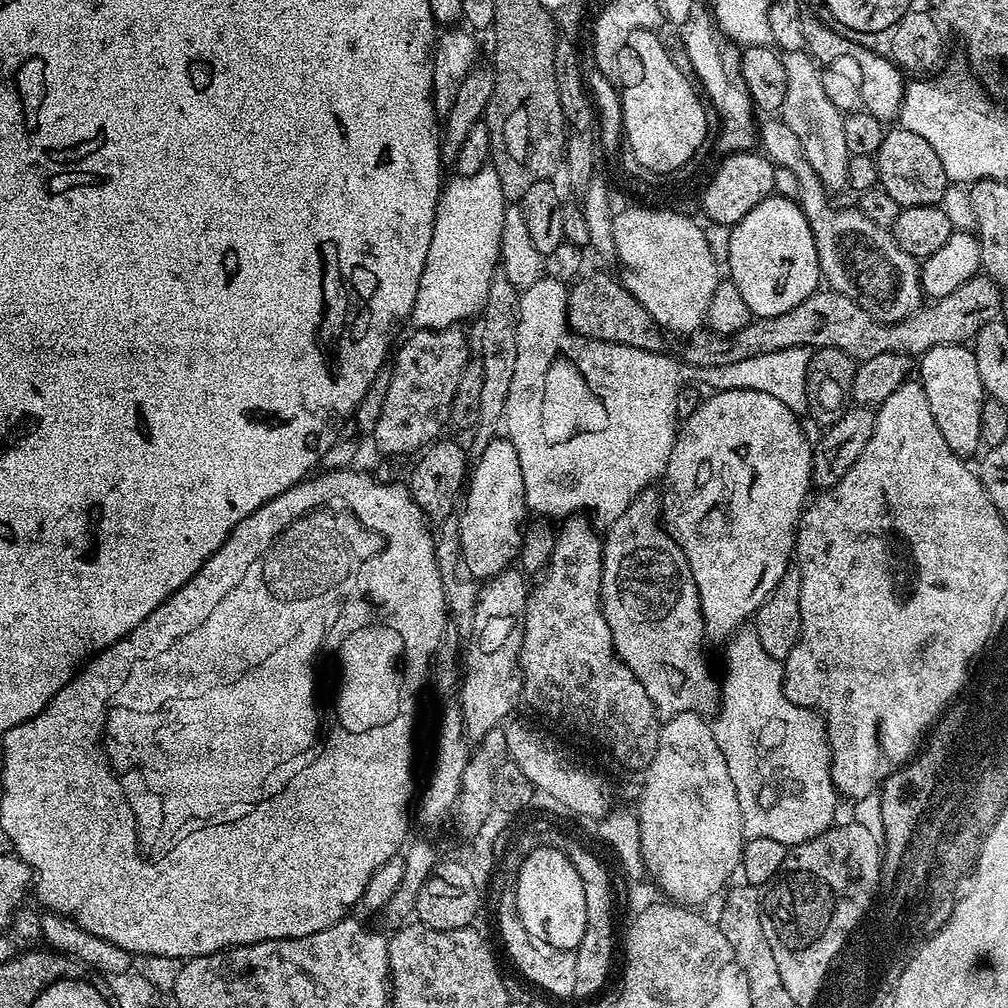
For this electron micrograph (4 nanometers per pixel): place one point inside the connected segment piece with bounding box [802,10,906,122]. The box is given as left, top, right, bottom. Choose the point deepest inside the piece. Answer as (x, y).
(883, 84)

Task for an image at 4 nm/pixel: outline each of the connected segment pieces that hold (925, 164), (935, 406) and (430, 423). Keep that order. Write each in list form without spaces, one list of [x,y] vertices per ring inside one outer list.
[[[901,126],[892,127],[885,131],[882,146],[878,146],[874,157],[879,187],[884,188],[886,194],[890,194],[890,198],[894,198],[894,202],[898,202],[901,208],[939,205],[950,185],[941,159],[921,135]]]
[[[962,344],[934,346],[922,353],[918,363],[920,363],[918,382],[926,390],[926,402],[930,402],[934,422],[938,422],[942,438],[946,438],[946,446],[961,454],[969,454],[968,452],[974,451],[975,448],[979,449],[980,419],[986,393],[982,379],[978,376],[973,349]]]
[[[460,326],[433,332],[416,330],[401,348],[399,345],[395,349],[386,402],[376,428],[370,433],[371,439],[376,439],[378,451],[388,456],[404,456],[407,452],[416,454],[443,433],[440,431],[444,424],[446,428],[452,415],[452,399],[458,378],[462,378],[462,370],[470,359],[468,336],[464,330]]]

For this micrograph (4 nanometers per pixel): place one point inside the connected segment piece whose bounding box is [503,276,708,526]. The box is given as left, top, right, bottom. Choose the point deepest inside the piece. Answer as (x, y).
(630, 419)

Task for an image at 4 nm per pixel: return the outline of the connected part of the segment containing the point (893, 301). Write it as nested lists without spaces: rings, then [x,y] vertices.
[[[782,119],[765,120],[768,121],[765,124],[763,121],[758,128],[759,147],[777,168],[798,174],[796,197],[814,234],[820,274],[827,287],[838,294],[848,294],[858,302],[858,306],[862,306],[862,310],[866,310],[866,314],[883,324],[897,324],[899,320],[919,312],[925,295],[920,287],[920,264],[917,257],[906,254],[906,250],[898,246],[891,231],[870,222],[870,218],[866,218],[859,207],[835,208],[828,189],[818,174],[814,174],[810,162],[806,162],[798,134],[794,134],[794,130],[790,130],[790,126],[786,126]]]

